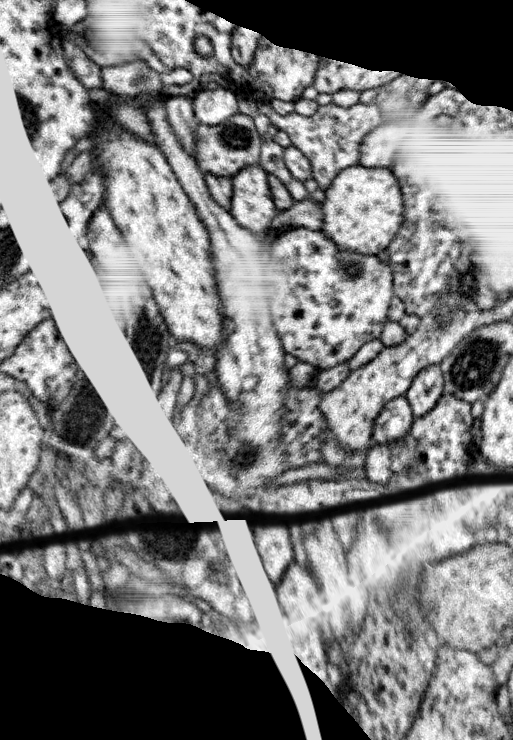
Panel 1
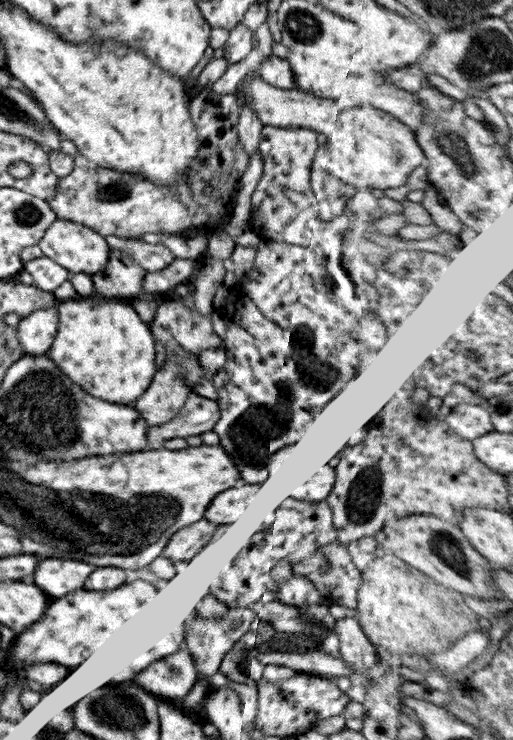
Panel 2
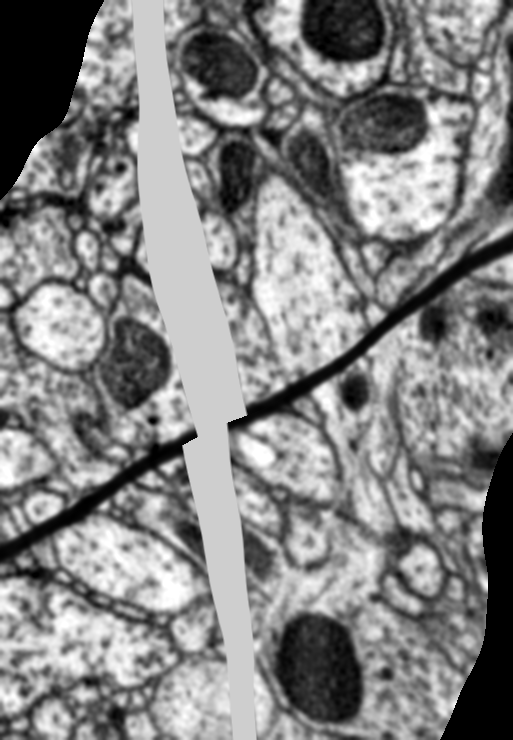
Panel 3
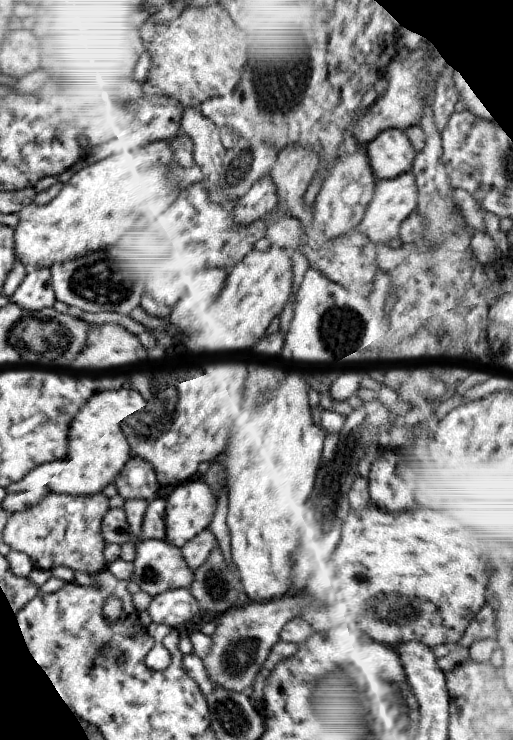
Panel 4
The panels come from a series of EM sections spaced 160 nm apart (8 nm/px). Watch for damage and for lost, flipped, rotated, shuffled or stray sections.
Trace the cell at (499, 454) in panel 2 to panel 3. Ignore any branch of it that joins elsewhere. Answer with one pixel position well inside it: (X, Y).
(421, 567)

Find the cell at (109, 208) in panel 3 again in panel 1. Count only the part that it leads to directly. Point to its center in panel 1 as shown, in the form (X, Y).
(223, 150)

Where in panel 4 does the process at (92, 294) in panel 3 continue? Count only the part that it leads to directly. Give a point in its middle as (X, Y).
(136, 480)

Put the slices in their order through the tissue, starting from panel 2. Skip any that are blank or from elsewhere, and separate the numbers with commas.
2, 1, 4, 3

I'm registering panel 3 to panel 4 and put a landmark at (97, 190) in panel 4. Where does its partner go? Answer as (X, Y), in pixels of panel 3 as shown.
(99, 564)

